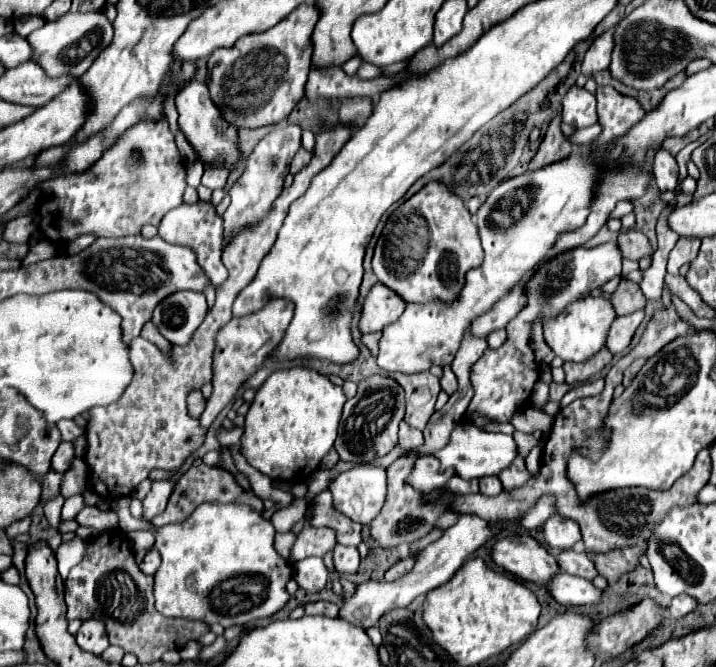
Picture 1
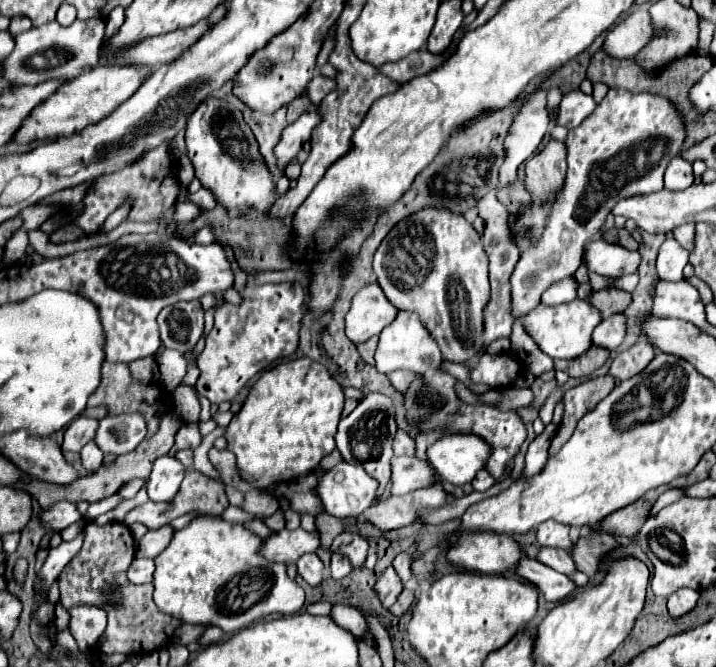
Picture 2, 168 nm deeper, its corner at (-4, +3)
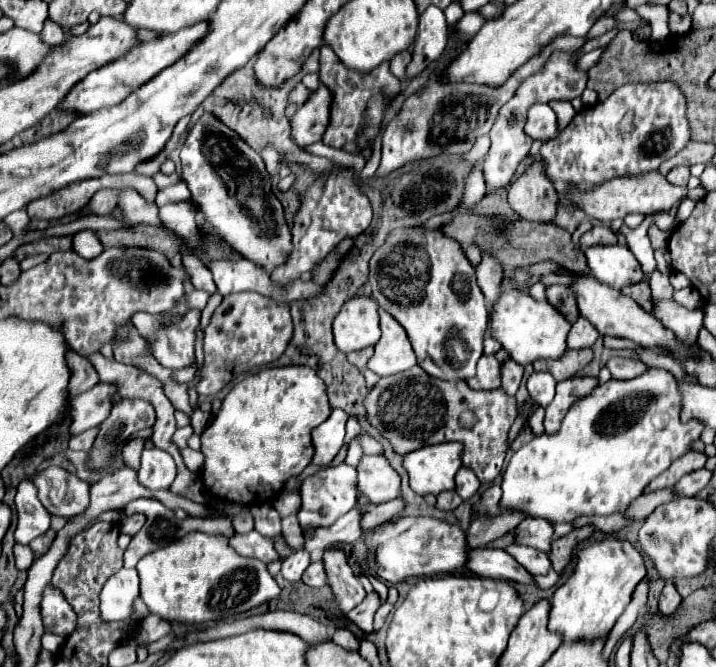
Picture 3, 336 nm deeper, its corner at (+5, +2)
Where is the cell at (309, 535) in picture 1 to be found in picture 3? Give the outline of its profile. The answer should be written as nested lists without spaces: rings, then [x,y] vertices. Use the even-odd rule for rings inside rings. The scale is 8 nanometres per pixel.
[[[252,530],[252,532],[248,532],[248,534],[234,534],[230,540],[232,540],[234,550],[236,550],[240,556],[256,558],[256,560],[260,560],[260,562],[264,562],[264,564],[282,562],[282,560],[284,560],[284,558],[276,552],[274,540],[258,534],[256,530]]]

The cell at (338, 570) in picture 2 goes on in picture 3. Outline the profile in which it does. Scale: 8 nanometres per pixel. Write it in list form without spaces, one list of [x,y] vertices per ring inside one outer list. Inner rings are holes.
[[[318,560],[318,562],[312,562],[312,564],[308,566],[308,570],[304,572],[304,578],[302,578],[302,582],[304,582],[304,584],[308,584],[308,586],[316,586],[316,588],[320,588],[320,586],[326,586],[324,562],[322,562],[322,560]]]

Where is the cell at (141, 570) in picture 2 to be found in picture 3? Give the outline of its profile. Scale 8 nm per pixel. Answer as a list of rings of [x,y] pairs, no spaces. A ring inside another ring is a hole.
[[[120,568],[114,576],[110,576],[100,594],[102,618],[108,622],[128,618],[132,602],[138,598],[138,586],[140,578],[134,568]]]

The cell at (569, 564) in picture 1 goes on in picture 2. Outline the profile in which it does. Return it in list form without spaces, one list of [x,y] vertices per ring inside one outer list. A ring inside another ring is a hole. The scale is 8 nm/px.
[[[541,547],[539,553],[537,553],[537,561],[541,561],[541,563],[549,565],[551,569],[555,569],[559,573],[565,573],[565,575],[575,573],[575,563],[573,563],[569,551],[565,551],[565,549]]]

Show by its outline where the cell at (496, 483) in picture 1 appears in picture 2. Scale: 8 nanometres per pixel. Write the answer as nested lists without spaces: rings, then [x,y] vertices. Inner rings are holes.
[[[481,469],[481,473],[477,473],[477,477],[471,481],[471,485],[475,491],[487,491],[489,487],[495,485],[495,479],[489,473],[485,473],[485,469]]]

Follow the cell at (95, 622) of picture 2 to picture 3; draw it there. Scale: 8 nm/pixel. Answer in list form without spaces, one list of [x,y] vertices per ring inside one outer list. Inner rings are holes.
[[[48,586],[42,598],[42,620],[44,620],[46,632],[58,634],[62,638],[68,638],[78,624],[76,622],[78,618],[72,606],[62,598],[58,590],[52,590],[52,586]]]

